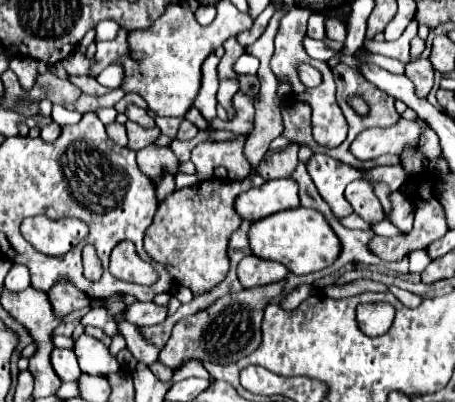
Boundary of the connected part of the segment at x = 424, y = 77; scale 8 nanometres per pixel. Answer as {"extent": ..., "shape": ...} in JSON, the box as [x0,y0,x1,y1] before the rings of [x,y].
{"extent":[405,59,433,91],"shape":[[[415,59],[405,67],[405,75],[413,81],[415,91],[433,89],[433,65],[429,59]]]}

